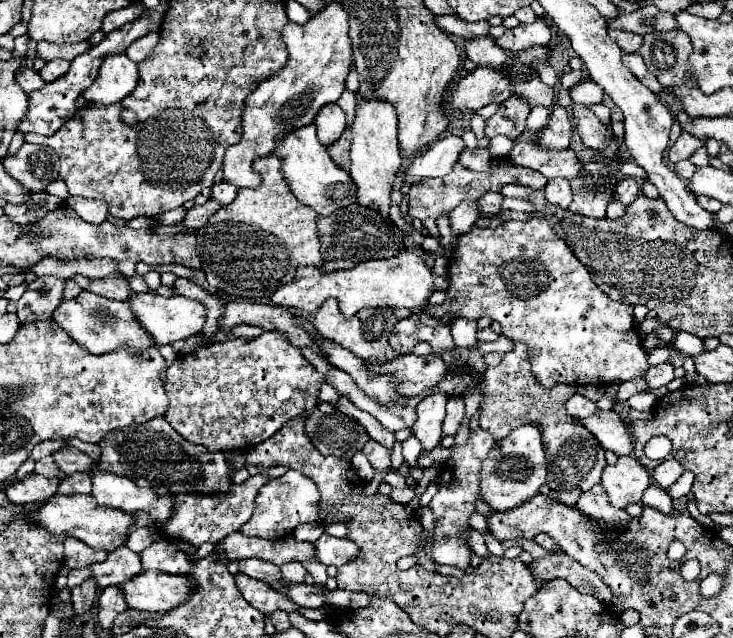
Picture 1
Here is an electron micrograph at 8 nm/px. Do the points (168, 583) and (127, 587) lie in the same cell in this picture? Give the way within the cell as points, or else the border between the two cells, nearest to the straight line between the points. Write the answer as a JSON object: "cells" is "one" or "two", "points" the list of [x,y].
{"cells":"one","points":[[148,589]]}

